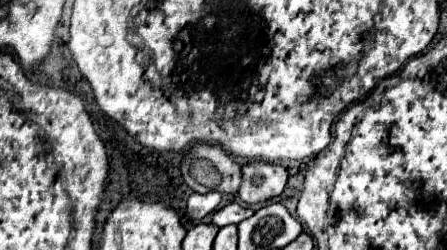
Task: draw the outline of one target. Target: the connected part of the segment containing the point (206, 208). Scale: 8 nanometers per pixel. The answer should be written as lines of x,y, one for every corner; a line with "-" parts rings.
208,192
208,194
192,194
188,198
188,216
194,222
200,222
204,216
212,214
222,200
220,192

